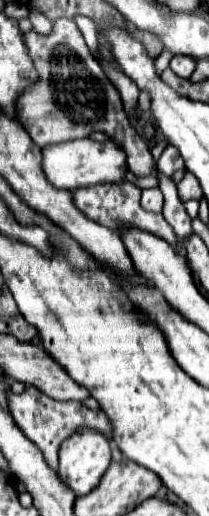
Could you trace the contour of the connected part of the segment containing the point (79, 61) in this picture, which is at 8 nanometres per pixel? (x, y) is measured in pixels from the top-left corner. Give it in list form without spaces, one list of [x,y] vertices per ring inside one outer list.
[[[60,18],[58,22],[54,22],[54,30],[50,36],[30,32],[24,42],[40,74],[40,80],[30,86],[18,100],[18,120],[32,136],[32,140],[40,148],[44,148],[46,144],[86,138],[94,130],[98,130],[112,138],[116,144],[120,144],[120,148],[128,156],[130,172],[140,176],[152,176],[154,158],[150,154],[150,148],[136,132],[136,128],[128,122],[120,92],[106,78],[104,70],[90,54],[76,22]]]

